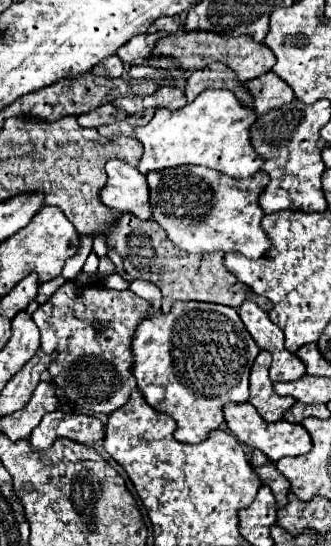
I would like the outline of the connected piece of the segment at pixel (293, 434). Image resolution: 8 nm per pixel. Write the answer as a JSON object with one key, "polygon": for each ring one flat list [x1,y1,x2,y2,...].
{"polygon":[[227,403,223,413,225,413,225,421,227,421,231,433,241,443,245,443,253,449,261,449,271,461,279,461,281,457,299,457,311,449,311,435,307,433,307,429,303,429,299,423,289,423,289,421,267,423,259,417,257,409,251,403]]}

